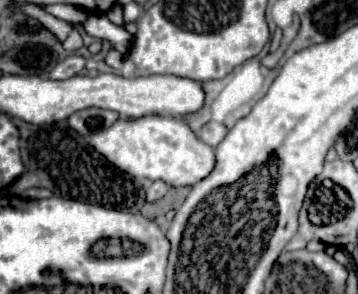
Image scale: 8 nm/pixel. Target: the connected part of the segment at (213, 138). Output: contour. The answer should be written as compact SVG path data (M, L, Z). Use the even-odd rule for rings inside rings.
M208 122L202 130L200 130L200 140L204 140L208 146L218 146L222 140L224 140L224 136L228 134L228 128L224 126L224 124L220 124L220 122Z

